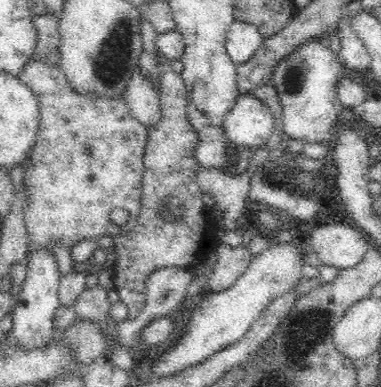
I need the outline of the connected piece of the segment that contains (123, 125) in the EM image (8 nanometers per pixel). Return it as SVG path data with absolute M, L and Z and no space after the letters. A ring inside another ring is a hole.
M30 60L25 68L16 76L25 85L30 87L30 90L35 94L38 101L38 133L35 144L29 153L30 166L25 170L24 183L30 189L29 205L25 210L25 223L30 237L30 244L28 251L33 251L37 247L43 249L51 249L55 241L62 241L67 247L75 245L75 243L83 240L93 240L95 237L102 235L122 235L130 232L135 227L137 216L140 212L140 201L142 198L142 177L144 172L144 149L148 137L148 129L141 126L138 121L129 115L127 110L127 102L123 95L118 98L89 98L89 96L81 96L75 90L71 89L71 84L65 78L65 75L60 71L59 66L52 67L43 61ZM115 209L123 209L127 212L128 218L125 224L117 225L111 221L111 213Z

